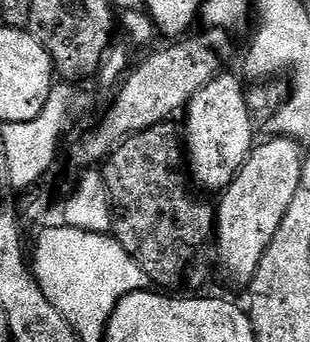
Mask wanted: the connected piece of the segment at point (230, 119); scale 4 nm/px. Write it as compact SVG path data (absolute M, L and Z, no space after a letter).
M223 71L218 77L205 83L205 87L201 87L201 91L197 91L197 95L193 95L193 99L187 104L185 157L189 162L190 176L200 190L226 189L251 157L257 138L255 138L255 125L251 122L253 114L247 106L247 95L248 90L243 89L242 83L233 74Z

